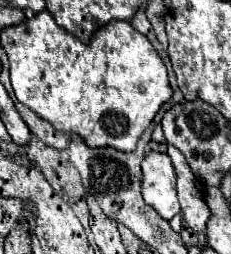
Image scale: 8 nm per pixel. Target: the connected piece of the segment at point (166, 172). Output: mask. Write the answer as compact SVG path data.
M150 151L142 161L142 197L164 219L172 219L180 213L176 197L176 173L172 161L162 151Z

